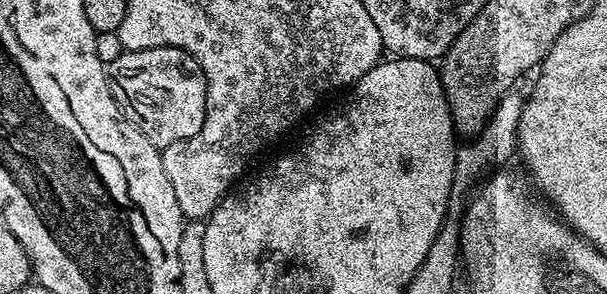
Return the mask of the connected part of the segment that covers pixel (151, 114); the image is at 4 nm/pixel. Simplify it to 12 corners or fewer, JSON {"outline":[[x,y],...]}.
{"outline":[[127,51],[107,67],[153,145],[199,135],[207,83],[187,51]]}

